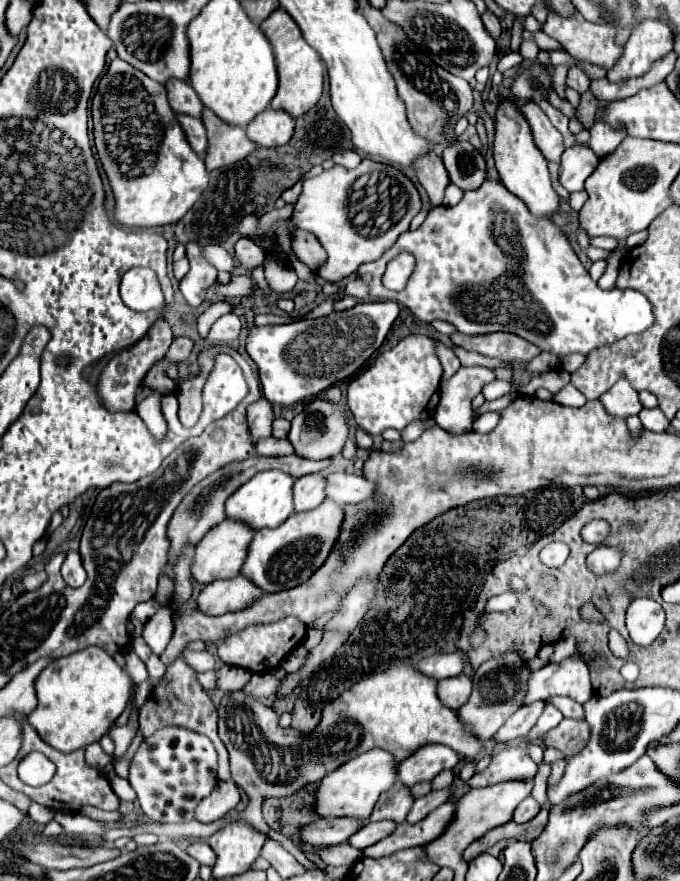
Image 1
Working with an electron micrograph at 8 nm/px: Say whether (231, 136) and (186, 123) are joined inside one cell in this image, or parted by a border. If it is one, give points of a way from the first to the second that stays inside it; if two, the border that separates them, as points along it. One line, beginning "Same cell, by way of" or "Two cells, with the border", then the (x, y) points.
Two cells, with the border (202, 119), (203, 125), (207, 130), (209, 140), (208, 154), (206, 154), (204, 158)

